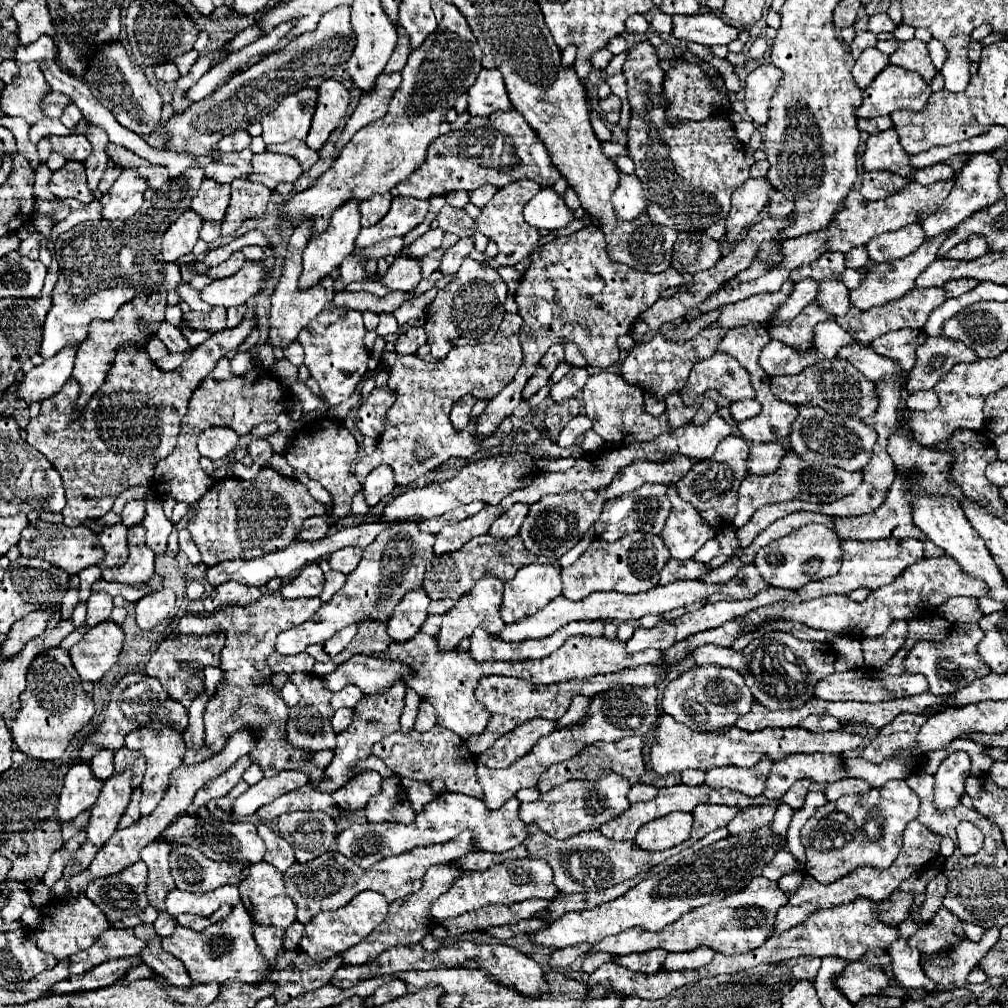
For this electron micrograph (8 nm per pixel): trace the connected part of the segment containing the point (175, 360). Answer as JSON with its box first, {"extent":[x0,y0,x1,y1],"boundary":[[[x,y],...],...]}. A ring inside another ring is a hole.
{"extent":[157,347,195,371],"boundary":[[[191,347],[191,349],[183,351],[183,353],[169,353],[169,355],[165,355],[163,359],[159,359],[159,361],[157,361],[157,365],[159,365],[161,369],[165,369],[165,371],[171,371],[173,367],[179,367],[181,363],[185,363],[185,361],[189,359],[191,351],[195,351],[195,347]]]}

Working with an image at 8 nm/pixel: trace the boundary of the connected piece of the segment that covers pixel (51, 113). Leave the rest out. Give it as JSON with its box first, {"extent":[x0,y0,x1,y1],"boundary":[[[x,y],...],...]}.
{"extent":[41,91,69,119],"boundary":[[[49,91],[49,93],[43,95],[43,99],[41,99],[43,115],[49,117],[49,119],[57,119],[57,117],[61,117],[61,111],[63,111],[65,105],[69,105],[69,99],[65,99],[65,95],[61,95],[61,93],[53,93],[53,91]]]}

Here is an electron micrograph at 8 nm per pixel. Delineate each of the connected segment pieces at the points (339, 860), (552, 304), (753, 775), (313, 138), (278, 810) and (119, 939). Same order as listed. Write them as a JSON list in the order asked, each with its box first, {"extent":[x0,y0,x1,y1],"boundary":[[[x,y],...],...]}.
[{"extent":[283,833,475,923],"boundary":[[[461,833],[459,837],[455,837],[447,843],[415,847],[409,853],[401,853],[401,855],[389,857],[381,863],[375,863],[369,869],[361,869],[359,865],[355,865],[351,859],[347,859],[341,853],[335,853],[335,851],[323,853],[323,855],[319,855],[317,859],[309,861],[309,863],[293,863],[283,873],[285,891],[297,907],[297,921],[299,923],[307,923],[313,915],[317,915],[321,911],[335,911],[335,909],[343,907],[345,903],[349,903],[357,893],[367,891],[367,889],[383,893],[385,899],[391,903],[399,897],[405,897],[413,891],[417,891],[421,887],[421,879],[423,879],[425,871],[431,865],[449,863],[449,861],[473,851],[475,847],[473,847],[471,839],[473,839],[473,833]]]},{"extent":[477,227,683,435],"boundary":[[[585,227],[573,235],[557,237],[551,243],[541,245],[531,255],[531,267],[525,271],[515,291],[515,303],[523,317],[519,337],[523,365],[503,393],[495,395],[478,416],[477,435],[491,435],[505,417],[513,415],[513,409],[521,401],[521,389],[553,343],[575,341],[587,365],[609,367],[619,361],[617,337],[629,335],[635,319],[647,311],[663,291],[679,291],[683,285],[683,277],[673,267],[653,275],[615,263],[607,255],[603,231],[597,227]]]},{"extent":[705,759,771,797],"boundary":[[[763,759],[753,767],[713,767],[705,773],[705,785],[713,789],[733,789],[751,797],[757,797],[765,789],[765,781],[769,777],[771,761]]]},{"extent":[305,79,349,151],"boundary":[[[325,79],[317,87],[317,105],[311,119],[311,129],[305,143],[319,151],[327,141],[329,133],[339,125],[339,119],[345,115],[349,105],[349,91],[335,79]]]},{"extent":[257,783,337,821],"boundary":[[[311,783],[305,787],[299,787],[297,791],[289,791],[281,799],[275,799],[273,803],[261,807],[257,815],[261,819],[271,821],[289,811],[325,811],[327,815],[337,819],[337,805],[333,803],[331,795],[319,795],[317,791],[313,791]]]},{"extent":[69,929,145,975],"boundary":[[[105,929],[97,937],[97,943],[69,957],[69,971],[79,975],[109,959],[135,957],[139,955],[141,947],[145,947],[145,941],[137,939],[133,929]]]}]

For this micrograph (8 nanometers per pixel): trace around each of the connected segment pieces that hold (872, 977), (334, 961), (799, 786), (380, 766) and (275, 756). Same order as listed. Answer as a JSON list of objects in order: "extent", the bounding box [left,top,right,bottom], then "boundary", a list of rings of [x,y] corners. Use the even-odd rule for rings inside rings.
[{"extent":[831,949,893,1003],"boundary":[[[869,949],[859,961],[847,967],[831,981],[851,1003],[865,995],[879,995],[893,977],[891,957],[885,949]]]},{"extent":[269,951,341,1005],"boundary":[[[285,951],[283,959],[275,965],[273,975],[269,977],[273,983],[277,983],[277,989],[273,997],[277,999],[277,1005],[287,1003],[289,999],[295,999],[297,995],[315,991],[329,983],[335,969],[341,967],[341,957],[331,957],[327,961],[313,961],[305,951]]]},{"extent":[771,779,813,809],"boundary":[[[799,779],[797,783],[793,783],[793,787],[791,787],[791,789],[781,797],[781,799],[771,801],[771,805],[779,805],[779,801],[783,801],[783,803],[789,803],[793,809],[799,809],[799,807],[803,805],[805,793],[809,791],[811,783],[813,783],[813,781],[809,781],[809,779]]]},{"extent":[353,757,391,777],"boundary":[[[367,757],[367,759],[363,759],[361,763],[357,763],[357,767],[353,767],[353,773],[365,771],[365,769],[375,769],[375,771],[381,773],[383,777],[385,777],[385,775],[391,775],[391,771],[385,767],[385,763],[383,763],[379,757]]]},{"extent":[173,591,323,779],"boundary":[[[277,591],[263,595],[259,601],[251,605],[227,606],[220,608],[209,615],[185,615],[179,619],[179,623],[173,629],[173,635],[207,635],[213,631],[225,631],[226,643],[221,651],[221,669],[225,671],[225,681],[217,685],[215,695],[209,699],[205,709],[205,741],[211,745],[215,753],[219,753],[227,741],[227,737],[241,727],[249,727],[257,737],[259,745],[253,753],[253,763],[261,765],[264,777],[273,777],[279,771],[285,771],[289,767],[301,767],[301,771],[309,771],[309,777],[321,779],[323,771],[307,763],[311,757],[309,751],[303,751],[299,747],[285,745],[285,723],[289,719],[289,707],[285,701],[271,691],[269,679],[271,671],[265,663],[267,655],[275,649],[275,639],[281,631],[287,631],[291,627],[297,627],[311,619],[321,607],[319,597],[311,599],[281,599]],[[255,681],[263,681],[265,685],[261,689],[253,687]]]}]

